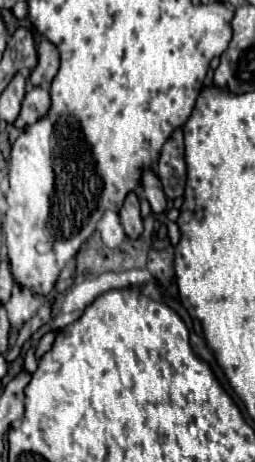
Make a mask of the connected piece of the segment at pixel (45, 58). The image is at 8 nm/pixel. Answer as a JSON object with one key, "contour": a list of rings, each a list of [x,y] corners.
{"contour":[[[42,39],[37,45],[37,57],[39,57],[39,61],[29,75],[29,83],[37,85],[37,87],[47,87],[53,81],[53,77],[57,75],[59,53],[51,41]]]}

